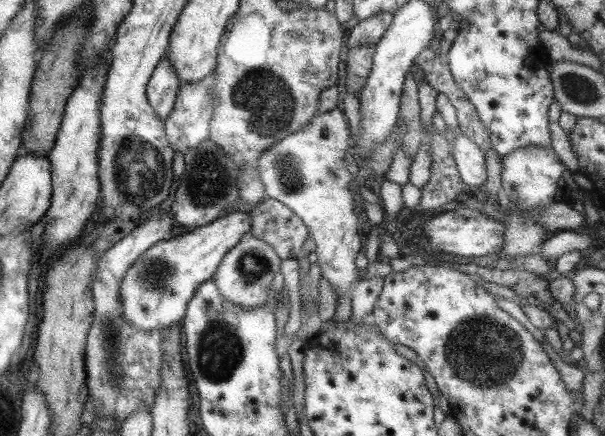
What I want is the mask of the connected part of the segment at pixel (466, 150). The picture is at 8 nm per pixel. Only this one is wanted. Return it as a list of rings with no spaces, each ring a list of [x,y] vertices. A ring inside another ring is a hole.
[[[466,134],[453,139],[451,157],[466,188],[479,187],[486,179],[484,155]]]

